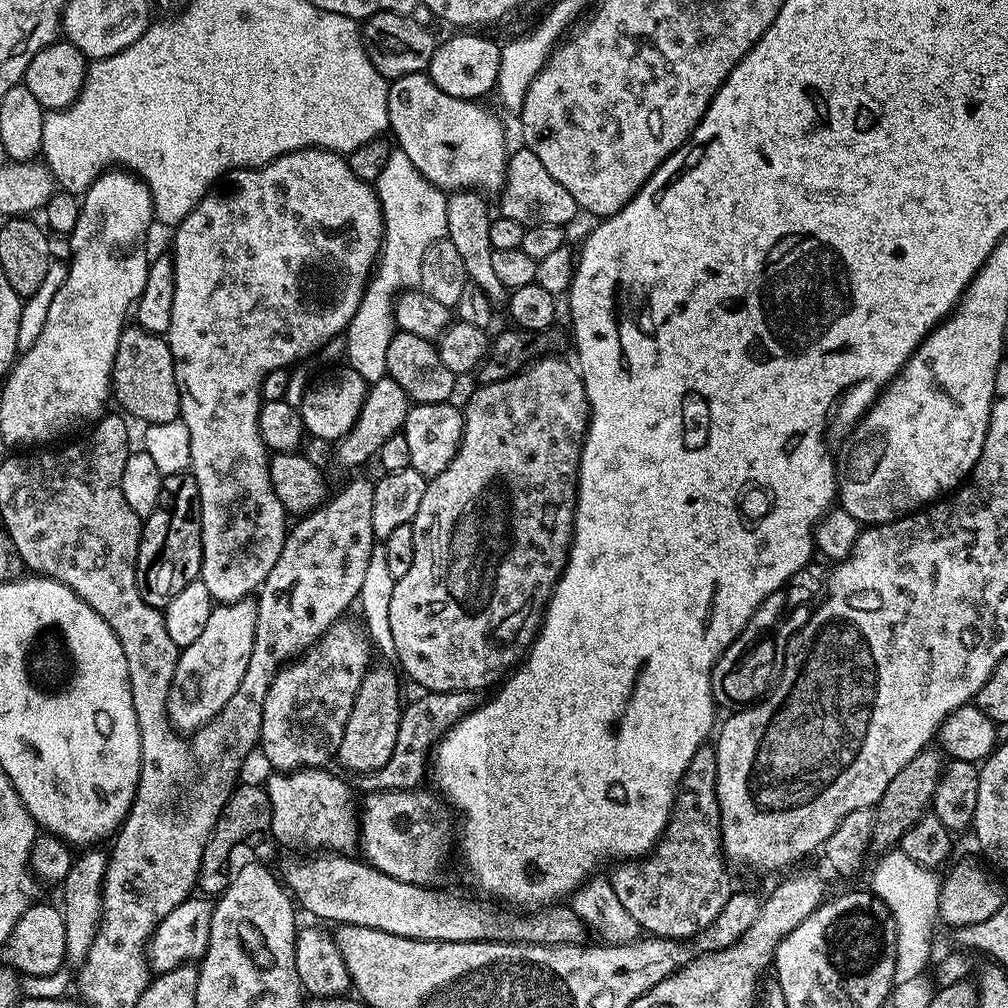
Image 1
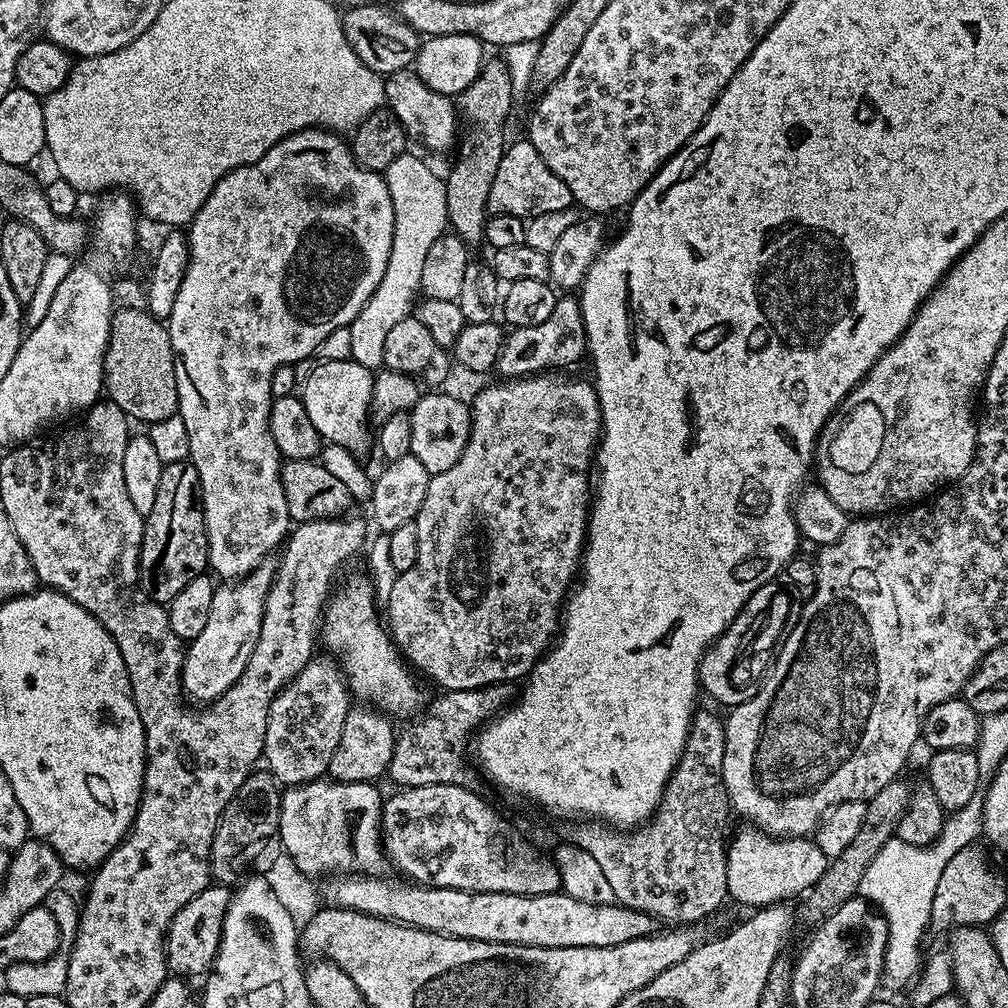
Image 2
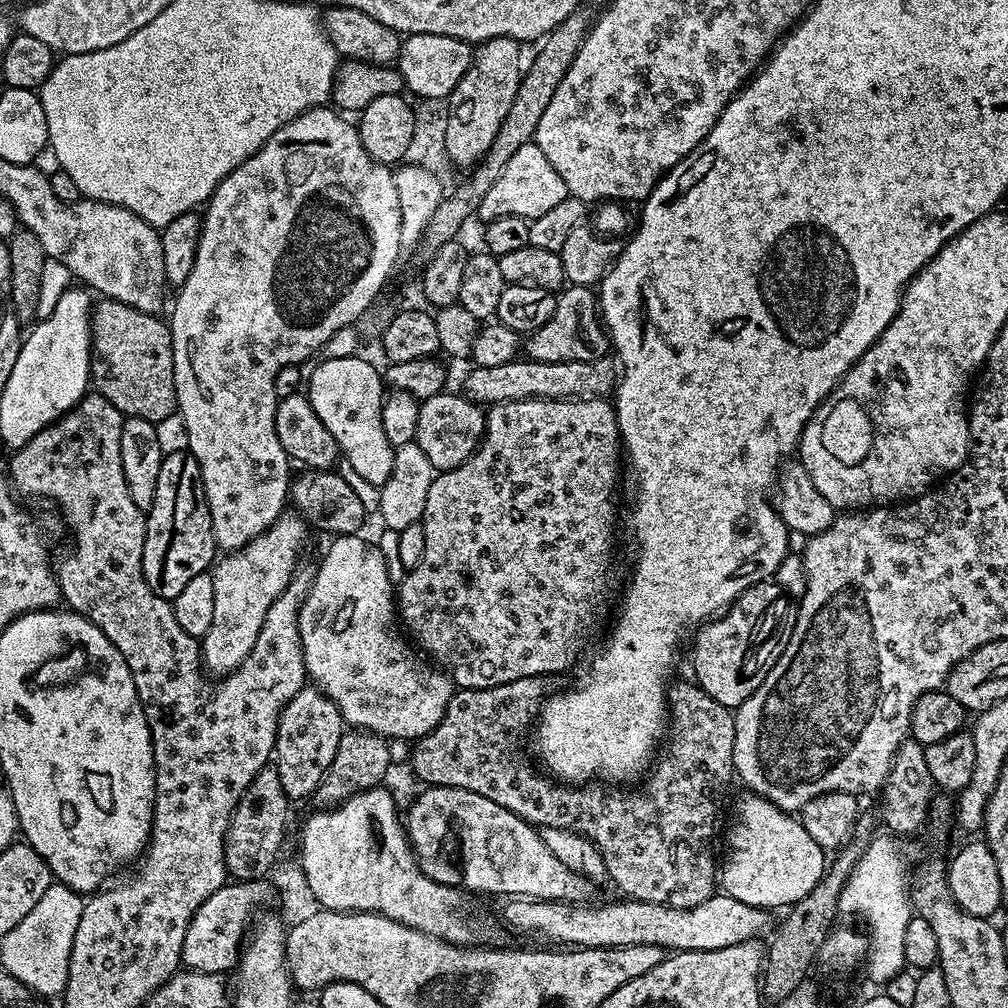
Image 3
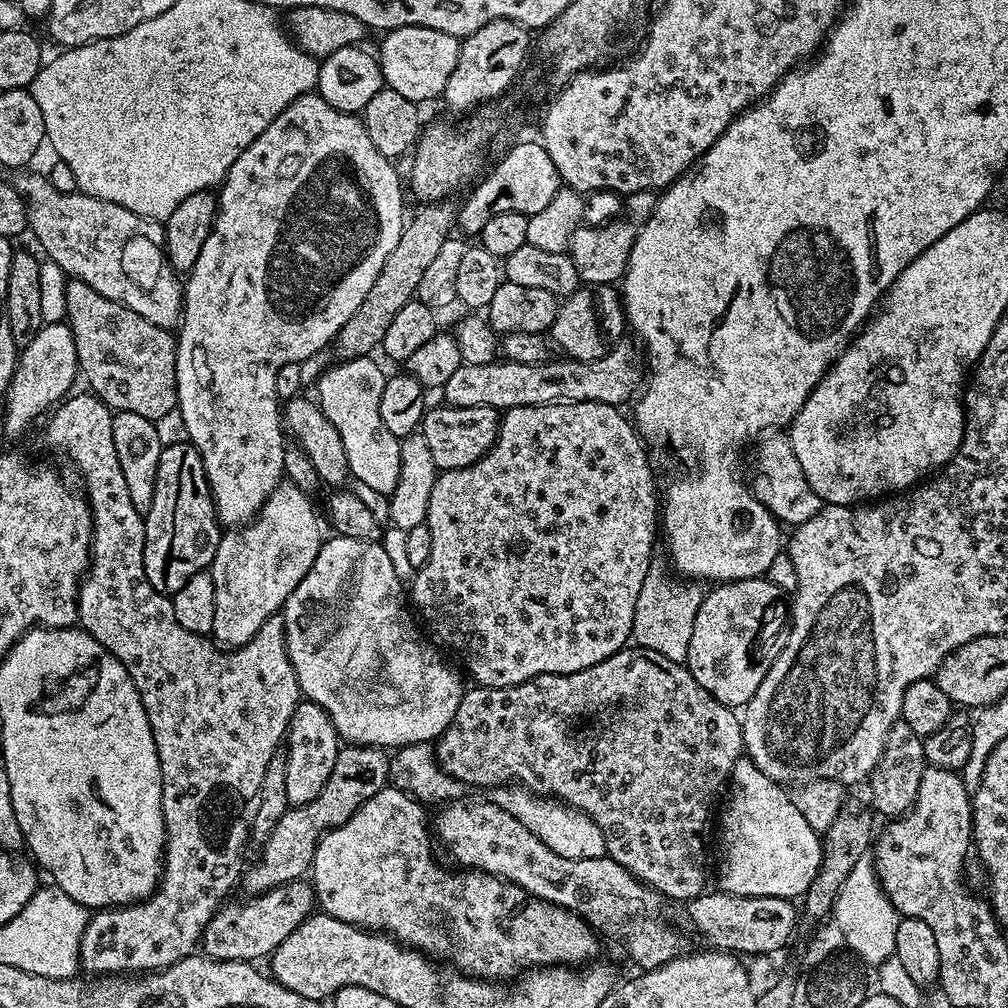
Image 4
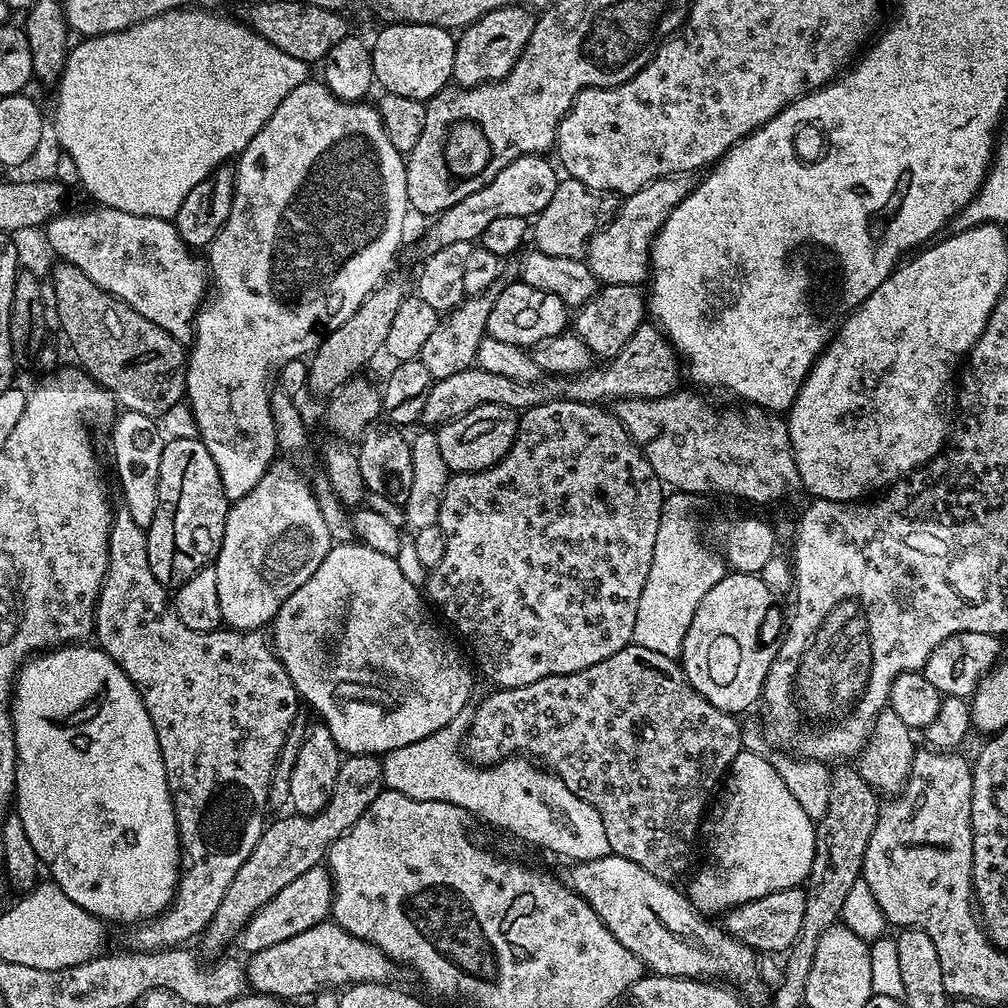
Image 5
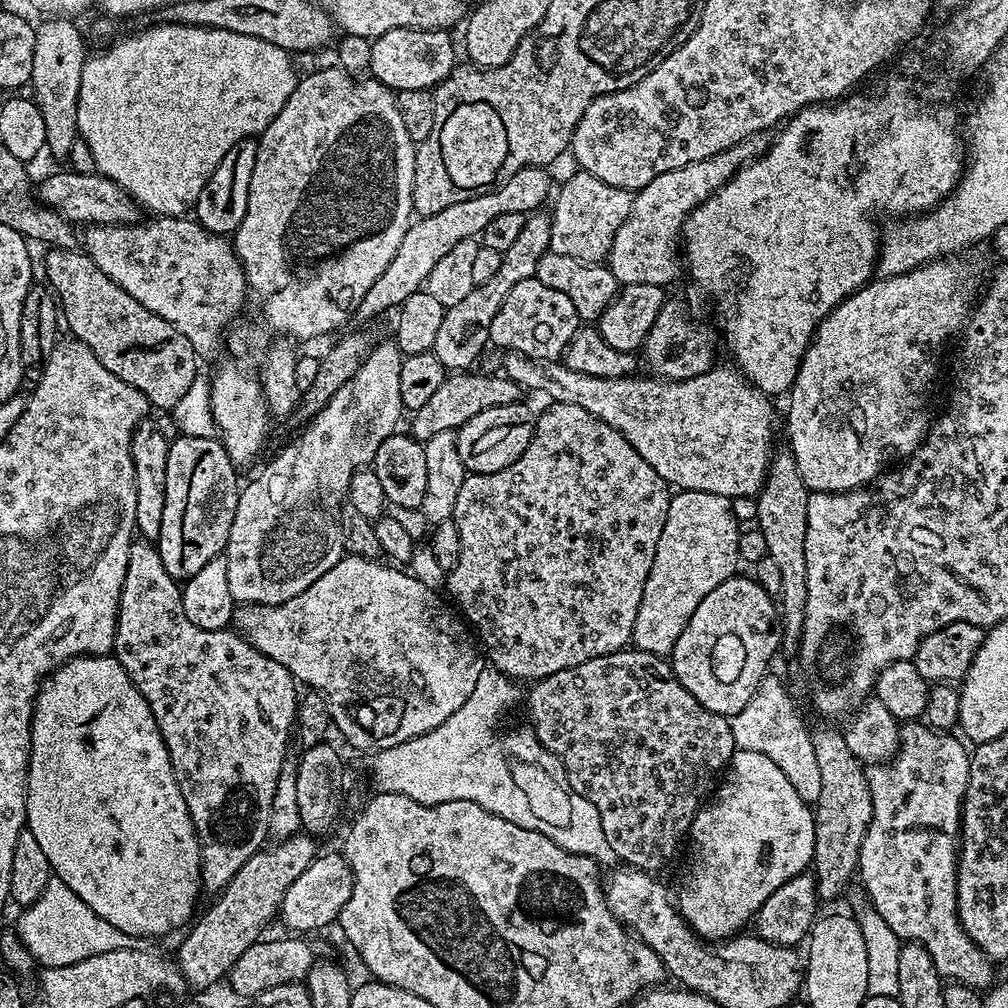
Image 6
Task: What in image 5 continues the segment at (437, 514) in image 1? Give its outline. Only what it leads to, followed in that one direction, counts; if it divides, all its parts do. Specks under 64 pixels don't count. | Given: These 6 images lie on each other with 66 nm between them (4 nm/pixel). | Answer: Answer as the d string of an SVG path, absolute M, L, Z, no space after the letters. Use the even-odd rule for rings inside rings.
M567 398L535 404L520 416L516 441L504 457L481 472L453 475L440 499L438 523L444 531L446 550L442 554L442 562L438 562L438 566L427 573L426 596L438 612L440 607L439 615L445 621L448 619L462 635L468 636L468 644L476 655L475 667L480 667L496 683L493 685L497 689L521 688L547 676L586 670L586 666L594 666L594 662L602 662L602 658L610 658L610 654L618 654L618 650L633 643L635 614L650 571L651 559L654 558L654 542L657 541L666 488L654 474L639 444L624 428L623 422L604 408L607 407L574 402Z

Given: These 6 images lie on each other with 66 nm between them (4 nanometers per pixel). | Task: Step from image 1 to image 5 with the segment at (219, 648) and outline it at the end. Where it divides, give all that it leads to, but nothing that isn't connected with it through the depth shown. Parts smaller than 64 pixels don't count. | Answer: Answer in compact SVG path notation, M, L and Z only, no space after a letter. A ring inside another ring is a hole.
M273 462L262 482L258 482L250 494L235 501L228 509L226 530L214 567L218 578L220 618L232 630L260 630L271 625L286 598L290 598L298 586L325 567L328 552L334 546L333 537L324 527L324 519L320 517L319 511L312 509L311 512L304 508L314 500L309 481L300 477L296 469L299 467L295 463L280 463Z

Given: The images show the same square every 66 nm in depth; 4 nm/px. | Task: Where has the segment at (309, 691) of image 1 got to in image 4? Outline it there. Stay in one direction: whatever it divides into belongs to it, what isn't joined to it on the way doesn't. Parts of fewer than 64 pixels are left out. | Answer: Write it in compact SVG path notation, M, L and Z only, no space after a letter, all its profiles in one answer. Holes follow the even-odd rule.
M305 699L294 710L294 714L288 723L288 735L286 737L286 798L289 805L309 804L322 794L322 786L330 774L334 774L334 758L338 758L342 741L336 733L334 722L322 706L318 706L313 700Z

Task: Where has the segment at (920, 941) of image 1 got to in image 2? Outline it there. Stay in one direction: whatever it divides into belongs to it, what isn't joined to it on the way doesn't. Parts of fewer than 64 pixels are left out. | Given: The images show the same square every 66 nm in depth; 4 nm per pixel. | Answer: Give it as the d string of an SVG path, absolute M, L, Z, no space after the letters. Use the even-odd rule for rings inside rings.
M979 795L970 798L962 810L947 813L944 825L940 831L940 837L927 847L910 846L906 842L895 838L886 842L878 854L874 854L874 862L866 866L866 874L862 874L859 895L867 900L869 904L875 906L885 922L888 923L888 941L886 942L886 958L882 966L882 978L880 979L881 989L885 993L900 992L909 987L916 980L921 970L922 954L920 956L920 940L924 931L928 932L931 918L931 903L934 902L935 890L938 887L938 880L942 875L942 870L946 867L946 862L962 850L963 847L975 845L984 834L984 802Z

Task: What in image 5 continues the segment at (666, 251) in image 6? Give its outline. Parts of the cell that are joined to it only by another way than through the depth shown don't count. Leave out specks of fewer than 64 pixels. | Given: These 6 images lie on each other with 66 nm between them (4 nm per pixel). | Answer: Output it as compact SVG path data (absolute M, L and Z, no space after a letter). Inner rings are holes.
M681 174L678 176L664 176L660 180L655 180L646 185L642 190L634 194L623 197L620 209L616 212L616 217L608 225L597 227L586 245L586 261L590 270L596 275L601 285L609 284L637 284L643 285L649 279L650 257L652 254L652 241L660 232L660 227L664 224L664 219L686 198L690 190L689 177Z

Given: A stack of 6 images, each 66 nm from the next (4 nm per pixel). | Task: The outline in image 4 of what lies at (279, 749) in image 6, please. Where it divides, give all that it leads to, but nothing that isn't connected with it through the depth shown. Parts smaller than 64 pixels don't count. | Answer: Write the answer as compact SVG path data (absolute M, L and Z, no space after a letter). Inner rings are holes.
M77 391L69 395L51 413L52 421L48 424L46 436L48 444L56 452L69 456L76 463L80 476L84 479L83 491L89 508L92 510L92 563L80 582L80 615L78 617L79 627L97 640L114 658L122 662L122 666L130 674L138 694L142 698L142 706L146 710L146 718L150 722L150 730L154 734L154 746L158 750L158 762L162 770L162 814L164 815L164 875L160 883L156 885L156 891L147 900L139 904L126 904L113 906L103 910L96 910L89 915L88 925L85 926L85 934L81 938L80 963L83 971L93 977L98 976L124 976L125 974L151 974L160 971L162 968L169 968L174 962L193 955L201 943L206 926L212 921L215 912L219 912L222 905L229 899L228 891L237 887L242 876L240 855L244 852L244 843L250 840L250 829L253 819L253 805L257 803L260 795L260 787L266 775L266 768L270 760L281 747L282 741L288 735L288 723L294 714L294 710L302 703L302 693L298 686L298 678L294 666L288 657L286 648L286 634L284 633L284 617L277 614L262 622L258 634L250 638L241 648L225 650L217 645L215 639L207 635L186 630L174 618L174 606L171 599L164 593L154 590L146 578L146 566L144 565L144 516L130 502L130 490L126 490L126 477L122 475L122 465L118 463L118 450L114 450L114 415L113 409L109 408L99 396L91 391Z

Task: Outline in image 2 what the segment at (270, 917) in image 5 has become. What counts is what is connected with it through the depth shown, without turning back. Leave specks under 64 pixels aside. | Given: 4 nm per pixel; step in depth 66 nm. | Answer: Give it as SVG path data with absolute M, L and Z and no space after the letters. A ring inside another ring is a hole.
M209 886L202 890L182 910L178 912L172 920L172 925L168 927L168 938L166 941L166 951L168 954L168 970L176 978L193 978L192 976L203 977L212 971L212 966L216 962L218 946L222 938L222 926L226 918L228 904L232 900L232 892L229 889Z

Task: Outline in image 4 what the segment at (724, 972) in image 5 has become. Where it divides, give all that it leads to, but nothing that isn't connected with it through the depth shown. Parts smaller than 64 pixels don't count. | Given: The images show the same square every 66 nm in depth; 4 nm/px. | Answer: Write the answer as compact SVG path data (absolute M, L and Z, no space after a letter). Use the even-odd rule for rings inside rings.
M468 799L449 800L441 807L444 809L434 816L435 839L439 843L440 840L444 843L445 850L460 863L457 865L461 869L489 872L491 876L509 880L510 883L525 888L529 896L537 900L546 900L584 917L601 933L609 932L612 936L624 936L625 942L628 943L628 952L632 955L633 962L637 964L637 969L657 968L676 959L685 951L683 938L660 917L660 903L662 903L660 893L643 884L641 880L635 880L625 868L618 866L618 862L608 859L607 855L581 860L562 858L562 854L554 854L554 850L550 850L546 842L530 834L530 830L526 830L526 826L522 826L522 822L514 818L514 814L506 814L506 810L502 810L491 799Z

